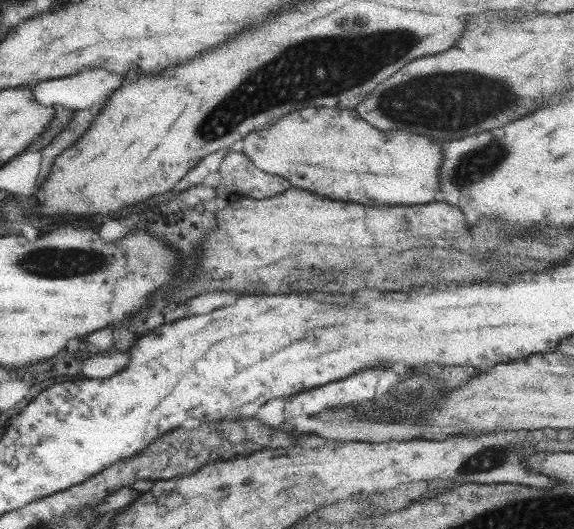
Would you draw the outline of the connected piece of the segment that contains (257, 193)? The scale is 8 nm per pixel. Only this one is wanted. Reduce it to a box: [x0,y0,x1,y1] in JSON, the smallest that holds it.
[215,152,291,205]

